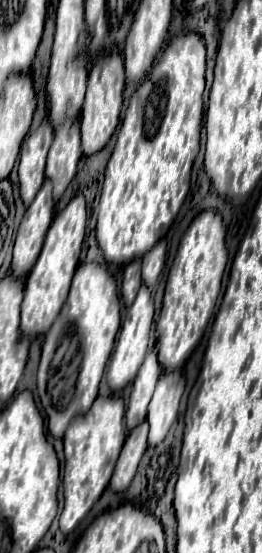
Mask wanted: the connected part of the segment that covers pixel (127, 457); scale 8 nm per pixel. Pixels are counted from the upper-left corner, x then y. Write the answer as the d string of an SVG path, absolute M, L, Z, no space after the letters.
M141 422L139 426L135 426L129 432L129 436L123 444L123 450L119 454L119 460L117 460L117 466L115 466L115 472L113 472L113 478L109 482L111 490L123 492L123 490L129 488L145 448L147 448L147 422Z

